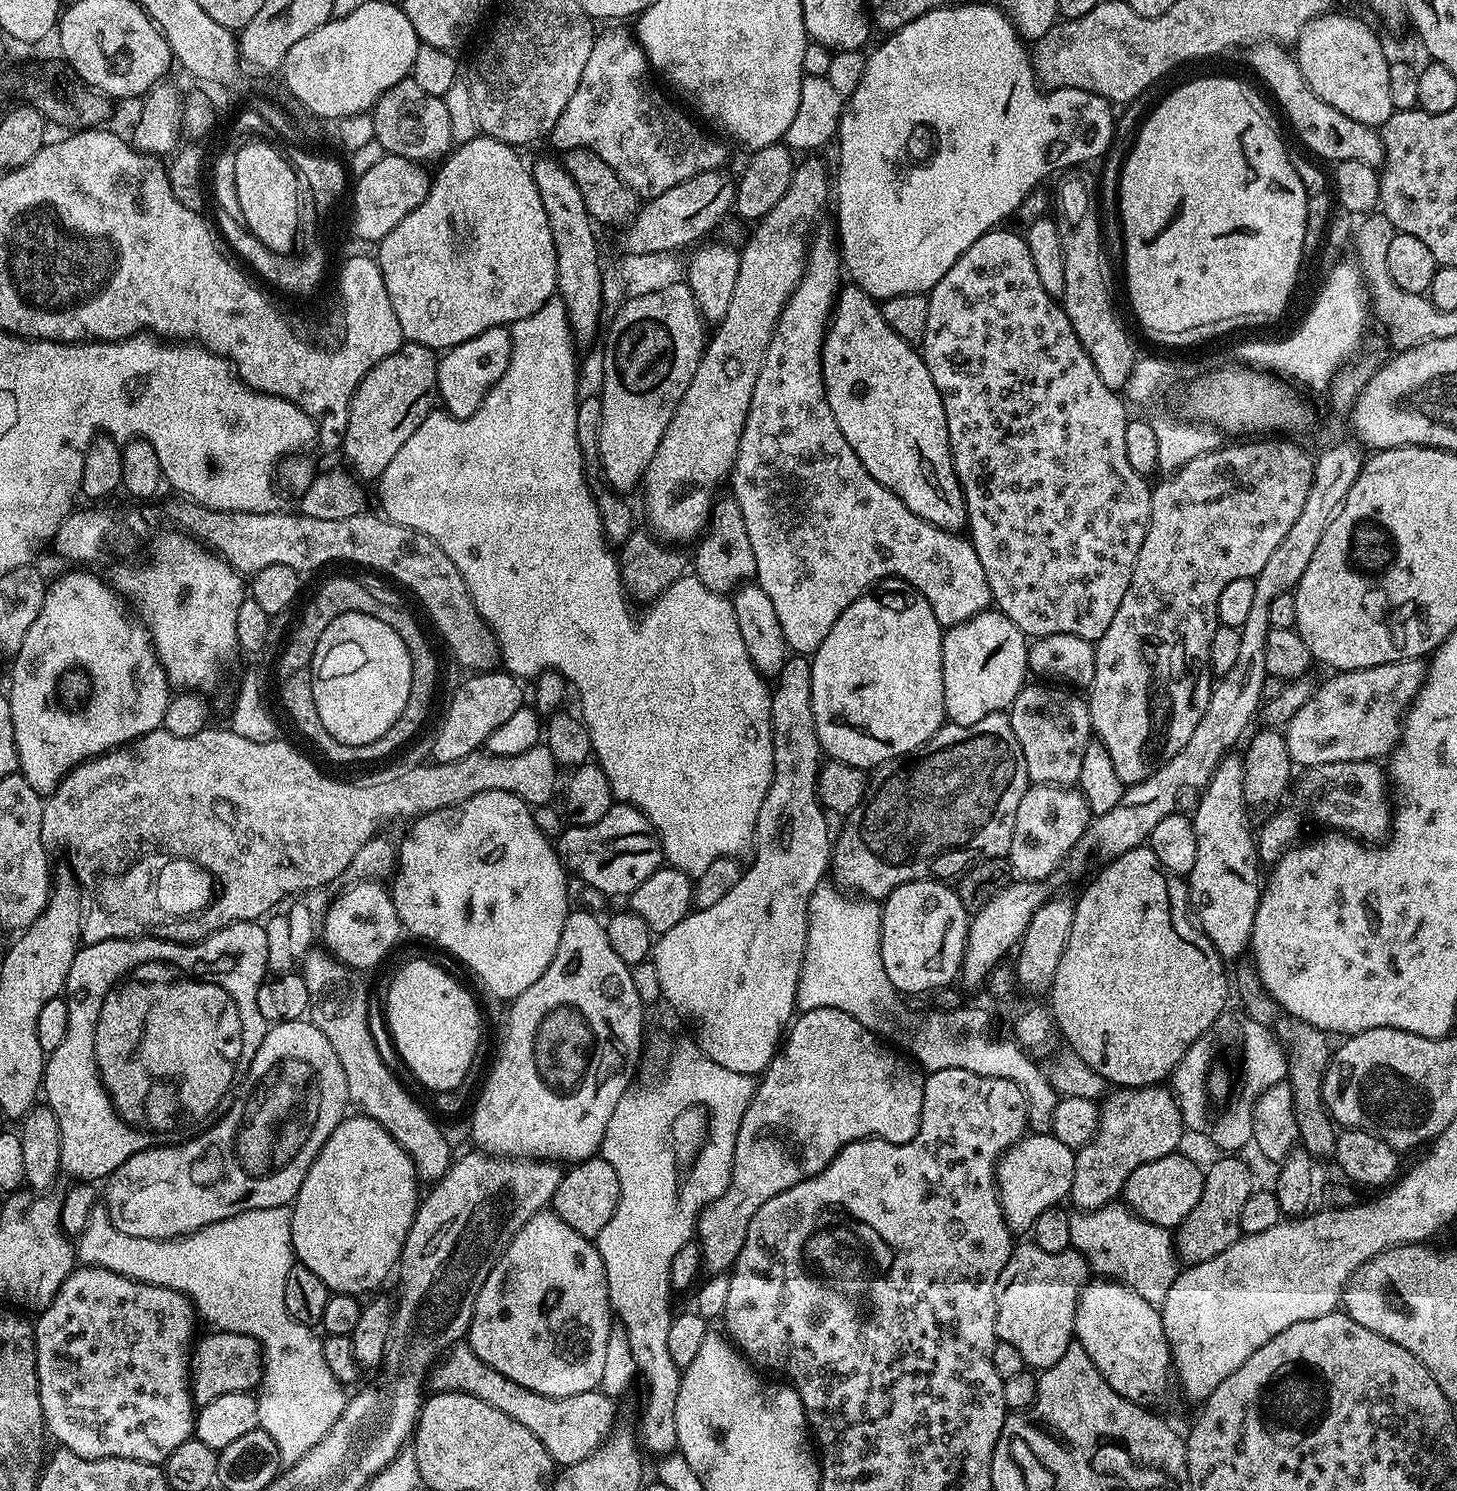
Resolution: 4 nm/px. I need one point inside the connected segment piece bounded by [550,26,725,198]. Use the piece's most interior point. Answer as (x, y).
(617, 112)

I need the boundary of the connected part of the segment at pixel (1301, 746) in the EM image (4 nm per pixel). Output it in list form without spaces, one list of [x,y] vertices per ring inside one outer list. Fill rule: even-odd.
[[[1423,659],[1399,660],[1360,672],[1332,674],[1283,729],[1293,765],[1304,764],[1309,769],[1330,762],[1379,761],[1380,756],[1387,757],[1400,743],[1402,725],[1396,720],[1396,712],[1402,710],[1402,696],[1406,702],[1406,690],[1416,684],[1416,674],[1426,674]],[[1384,712],[1388,720],[1380,716]]]

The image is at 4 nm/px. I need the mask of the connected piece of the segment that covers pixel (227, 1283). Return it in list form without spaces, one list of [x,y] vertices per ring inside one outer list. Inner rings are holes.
[[[96,1206],[87,1227],[78,1236],[76,1259],[89,1268],[105,1268],[143,1284],[164,1286],[187,1296],[199,1319],[222,1332],[246,1334],[260,1343],[264,1357],[262,1391],[258,1399],[260,1428],[277,1443],[282,1465],[297,1464],[314,1446],[322,1442],[338,1422],[346,1405],[345,1389],[330,1372],[321,1337],[305,1324],[299,1324],[286,1310],[286,1274],[294,1263],[292,1250],[292,1208],[263,1208],[214,1222],[200,1232],[175,1240],[147,1240],[123,1236],[108,1216],[107,1207]]]

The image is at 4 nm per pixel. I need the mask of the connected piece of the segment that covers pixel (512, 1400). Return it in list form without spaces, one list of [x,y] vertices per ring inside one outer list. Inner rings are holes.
[[[464,1342],[457,1344],[431,1369],[430,1384],[431,1387],[433,1384],[436,1392],[465,1392],[474,1398],[482,1398],[482,1402],[490,1402],[490,1406],[510,1414],[510,1418],[514,1418],[514,1422],[522,1422],[522,1426],[526,1426],[526,1430],[530,1430],[530,1434],[534,1434],[538,1438],[538,1442],[542,1442],[542,1446],[546,1446],[553,1461],[560,1466],[577,1464],[590,1458],[590,1454],[598,1451],[604,1445],[605,1440],[613,1435],[612,1427],[616,1424],[617,1401],[605,1392],[597,1390],[574,1394],[566,1398],[554,1398],[553,1396],[543,1396],[534,1390],[526,1390],[526,1386],[518,1386],[518,1382],[506,1378],[506,1374],[498,1374],[498,1370],[494,1370],[494,1366],[482,1362],[482,1358],[478,1358],[478,1354],[474,1354],[474,1350]]]

